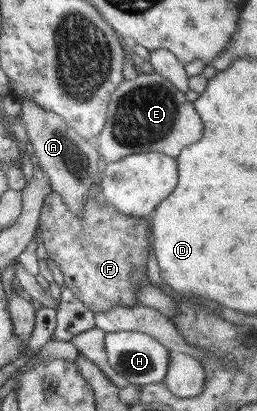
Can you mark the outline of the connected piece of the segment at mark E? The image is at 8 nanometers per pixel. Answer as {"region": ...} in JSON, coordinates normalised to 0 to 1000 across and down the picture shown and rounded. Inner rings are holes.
{"region":[[[537,175],[533,190],[471,197],[424,241],[416,297],[366,343],[409,394],[436,397],[525,372],[630,370],[685,387],[708,360],[790,331],[790,299],[755,253],[642,187]]]}

